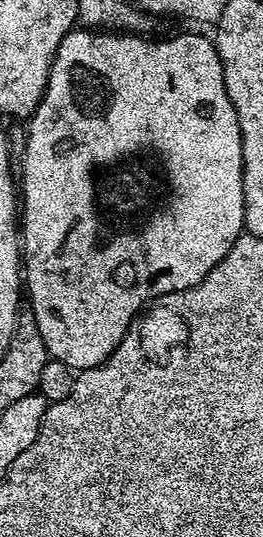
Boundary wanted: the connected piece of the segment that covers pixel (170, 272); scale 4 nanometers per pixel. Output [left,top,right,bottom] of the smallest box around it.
[19,30,245,370]

